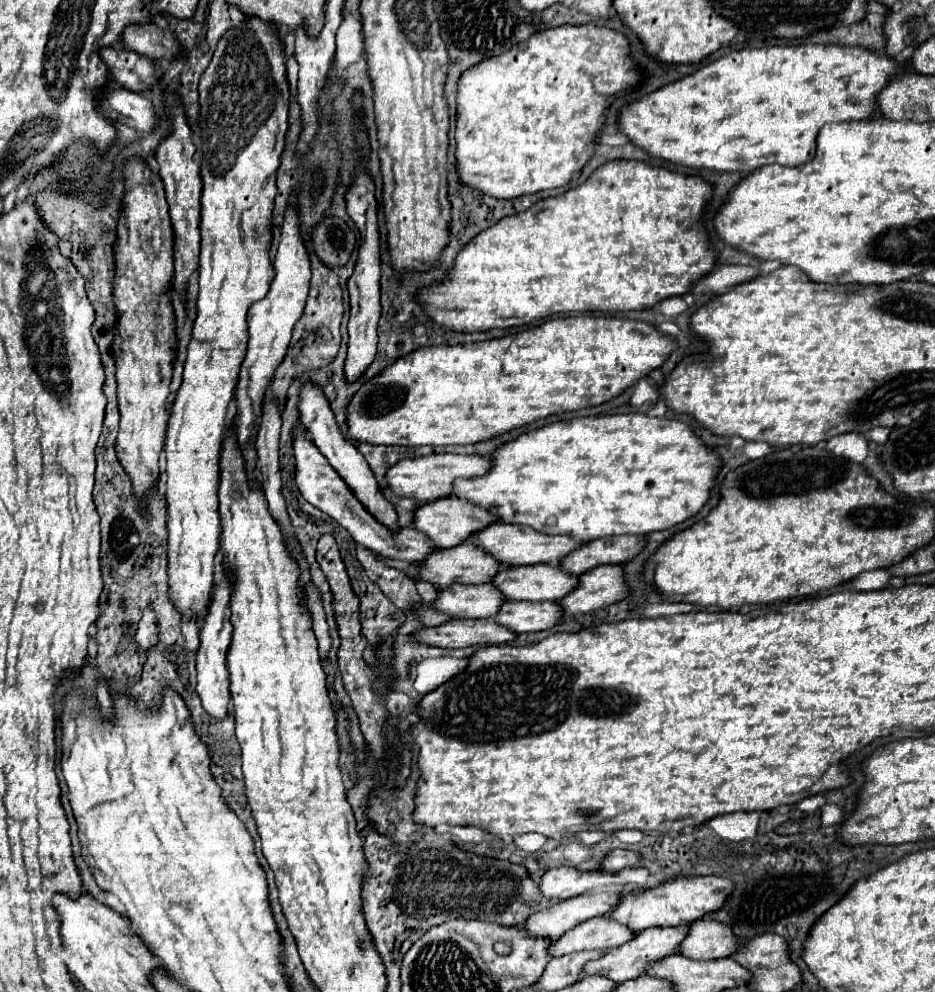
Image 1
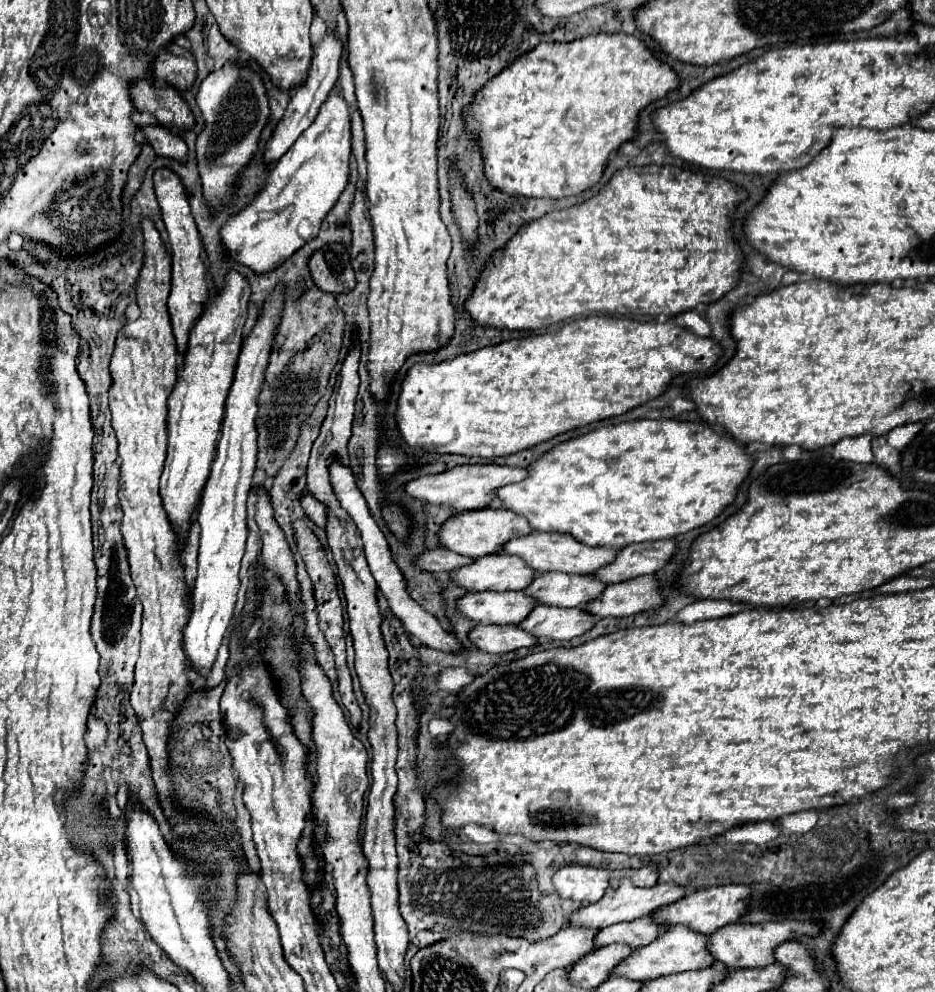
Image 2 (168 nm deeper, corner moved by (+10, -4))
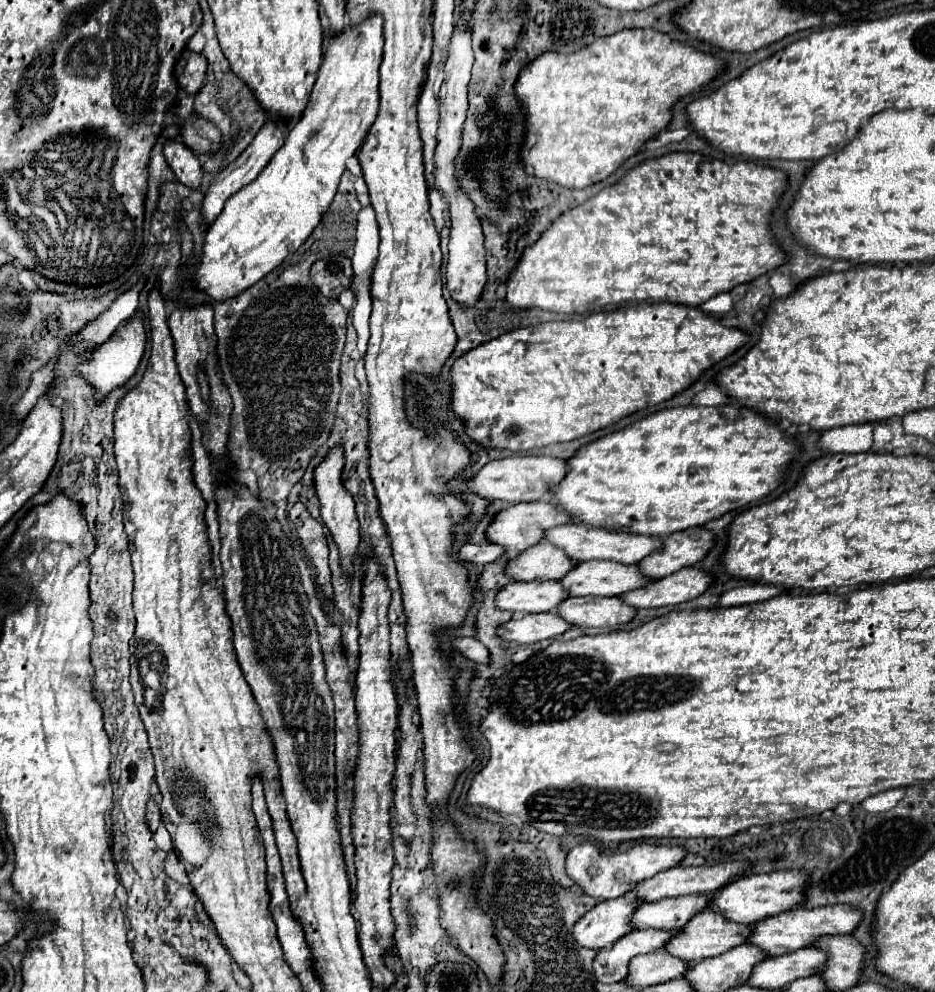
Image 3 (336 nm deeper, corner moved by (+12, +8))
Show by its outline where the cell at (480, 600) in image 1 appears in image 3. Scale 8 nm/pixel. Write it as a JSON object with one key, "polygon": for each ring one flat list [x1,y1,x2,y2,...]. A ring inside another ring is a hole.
{"polygon":[[517,581,497,593,497,607,513,613,555,611,569,597,559,581]]}

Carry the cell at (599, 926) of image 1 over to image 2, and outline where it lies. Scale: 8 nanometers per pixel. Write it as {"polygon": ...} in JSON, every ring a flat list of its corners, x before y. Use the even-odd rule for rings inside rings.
{"polygon":[[639,917,629,923,615,923,605,929,599,929,593,943,595,947,605,947,611,943,625,943,631,947,643,947,649,945,655,935,659,935,661,927,657,927,651,917]]}

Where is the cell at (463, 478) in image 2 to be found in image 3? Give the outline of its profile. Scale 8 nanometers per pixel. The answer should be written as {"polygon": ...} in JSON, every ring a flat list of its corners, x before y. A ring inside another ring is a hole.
{"polygon":[[507,457,499,461,489,461,467,487,485,499,503,499,509,503,539,501,549,493,551,485,559,485,567,475,567,461,555,457]]}

